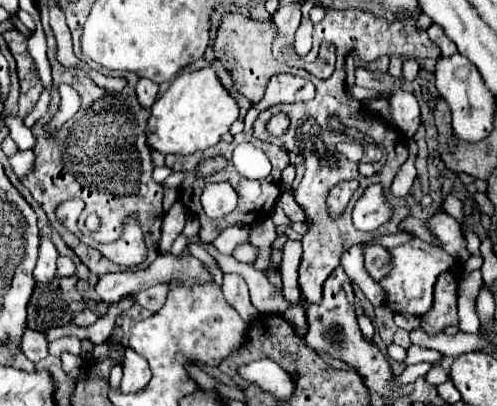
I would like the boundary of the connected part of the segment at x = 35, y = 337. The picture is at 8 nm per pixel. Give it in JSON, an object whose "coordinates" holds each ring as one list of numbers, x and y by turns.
{"coordinates":[[26,330,24,338,22,338,22,352,32,362,44,360,48,356,48,340,46,340,46,334,34,332,34,330]]}

